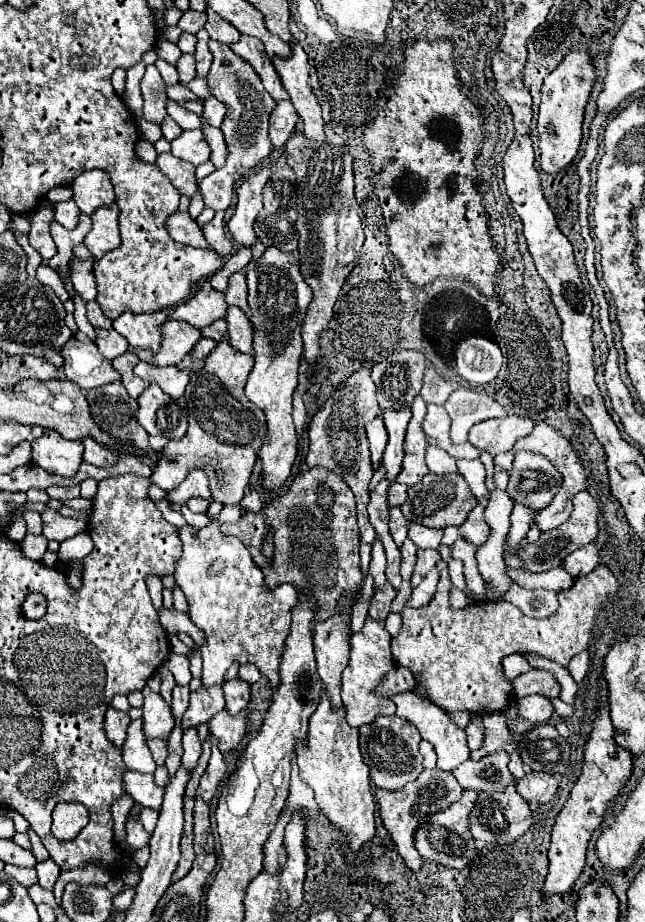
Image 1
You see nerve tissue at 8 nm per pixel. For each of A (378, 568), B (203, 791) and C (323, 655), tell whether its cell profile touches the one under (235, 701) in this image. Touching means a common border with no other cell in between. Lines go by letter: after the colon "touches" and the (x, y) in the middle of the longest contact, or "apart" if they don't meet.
A: apart
B: apart
C: apart

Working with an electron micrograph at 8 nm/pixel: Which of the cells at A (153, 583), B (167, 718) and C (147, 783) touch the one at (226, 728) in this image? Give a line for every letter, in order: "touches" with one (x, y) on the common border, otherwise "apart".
A: apart
B: apart
C: apart

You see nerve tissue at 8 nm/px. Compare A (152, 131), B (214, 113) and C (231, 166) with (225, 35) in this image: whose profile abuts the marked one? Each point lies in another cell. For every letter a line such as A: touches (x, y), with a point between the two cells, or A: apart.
A: apart
B: apart
C: touches (220, 43)

